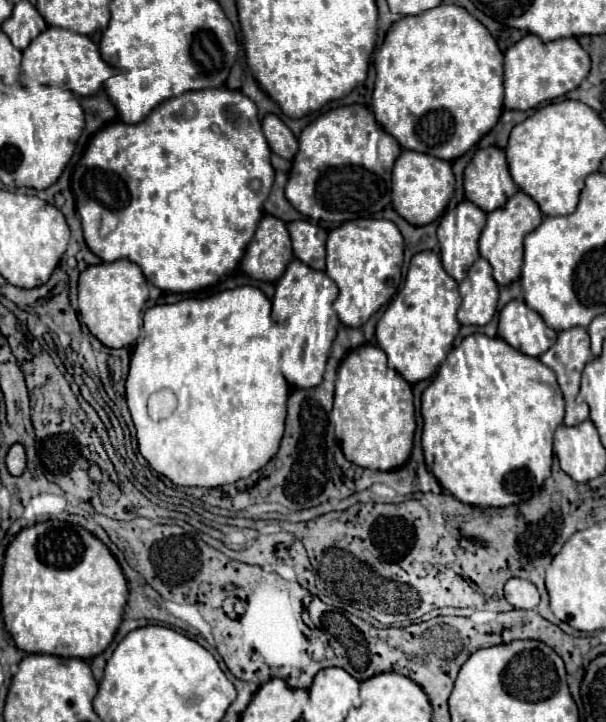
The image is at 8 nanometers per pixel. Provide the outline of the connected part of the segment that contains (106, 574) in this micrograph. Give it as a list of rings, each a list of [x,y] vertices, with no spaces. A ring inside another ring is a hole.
[[[45,521],[45,523],[37,523],[33,527],[23,529],[9,545],[7,555],[5,555],[5,565],[3,565],[3,575],[1,575],[1,607],[3,607],[3,621],[7,631],[11,633],[15,645],[25,651],[25,653],[47,653],[47,655],[55,655],[55,657],[75,657],[75,659],[93,659],[97,655],[101,655],[109,643],[113,641],[115,631],[119,629],[121,617],[123,617],[123,607],[127,603],[127,581],[123,577],[123,571],[119,567],[119,563],[115,561],[115,557],[111,555],[111,551],[95,537],[91,535],[87,529],[77,529],[73,531],[73,527],[69,523],[63,521]]]

